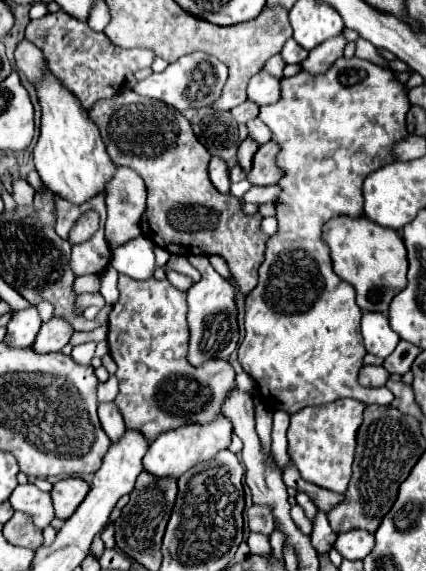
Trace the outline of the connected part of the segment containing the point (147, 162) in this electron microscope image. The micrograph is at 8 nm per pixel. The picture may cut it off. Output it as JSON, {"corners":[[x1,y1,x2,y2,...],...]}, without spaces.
{"corners":[[123,88,119,94,107,100,99,100,89,110,91,120,101,130,101,138,105,140,107,154,117,166,129,166,137,170,145,184,147,184,147,208,141,218,141,232,145,238,149,238,153,244,161,246,169,254,219,254,227,260,231,274,239,286,241,294,249,294,257,286,257,268,263,262,265,254,265,242,269,236,261,232,261,214,245,214,241,208,241,200,237,200,231,194,221,194,215,190,215,186,209,180,207,164,211,154,207,154,207,148,195,138,189,120,175,108,167,106,165,102,143,98,135,94,129,88]]}

